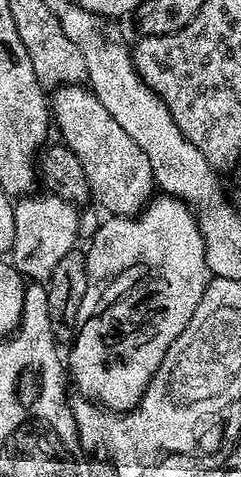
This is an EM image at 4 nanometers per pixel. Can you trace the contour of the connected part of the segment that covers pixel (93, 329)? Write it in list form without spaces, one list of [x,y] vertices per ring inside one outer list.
[[[156,196],[149,201],[148,205],[135,216],[112,216],[107,220],[101,221],[97,234],[86,246],[86,261],[88,264],[88,279],[86,280],[86,296],[82,296],[82,304],[78,308],[78,322],[76,323],[76,333],[66,350],[66,370],[76,381],[76,386],[83,397],[91,399],[92,402],[99,404],[103,409],[114,410],[117,412],[127,412],[133,410],[142,400],[154,372],[162,364],[162,356],[174,344],[174,340],[190,324],[190,316],[194,316],[194,308],[198,308],[198,300],[206,292],[210,281],[208,265],[206,264],[206,252],[204,251],[204,241],[200,236],[200,230],[195,222],[195,215],[190,211],[187,203],[178,198],[167,196]]]

